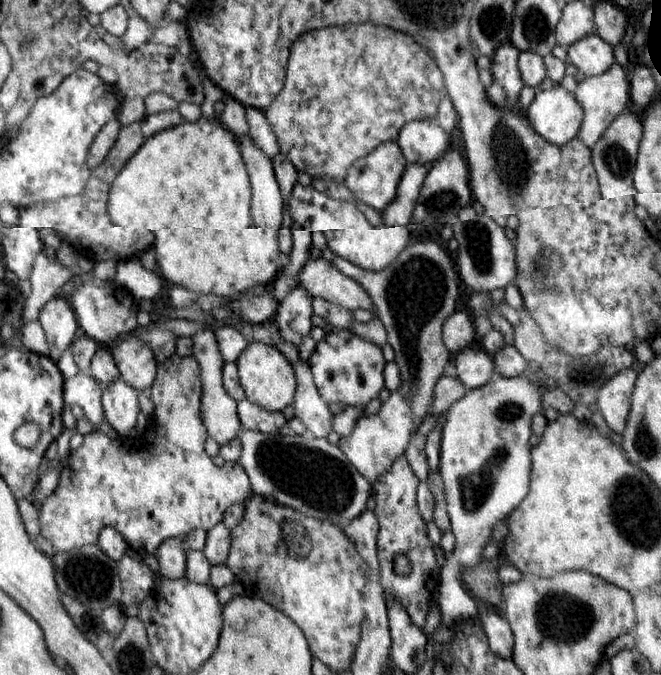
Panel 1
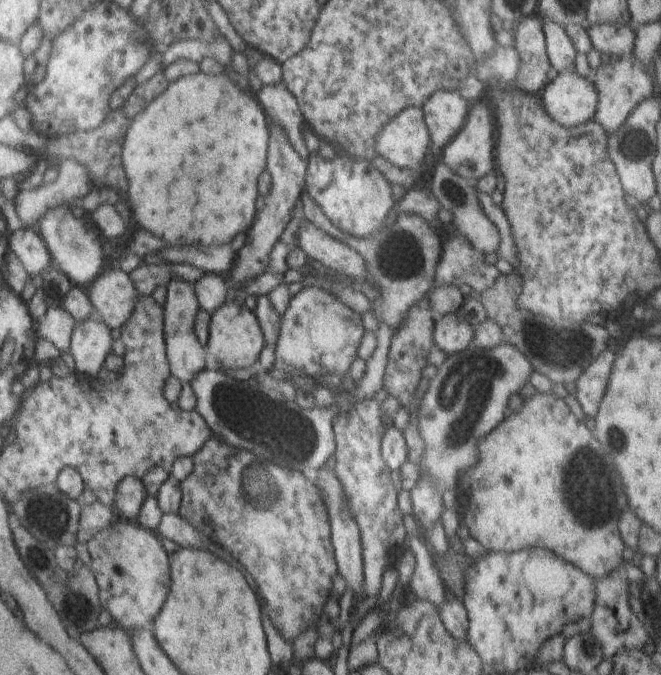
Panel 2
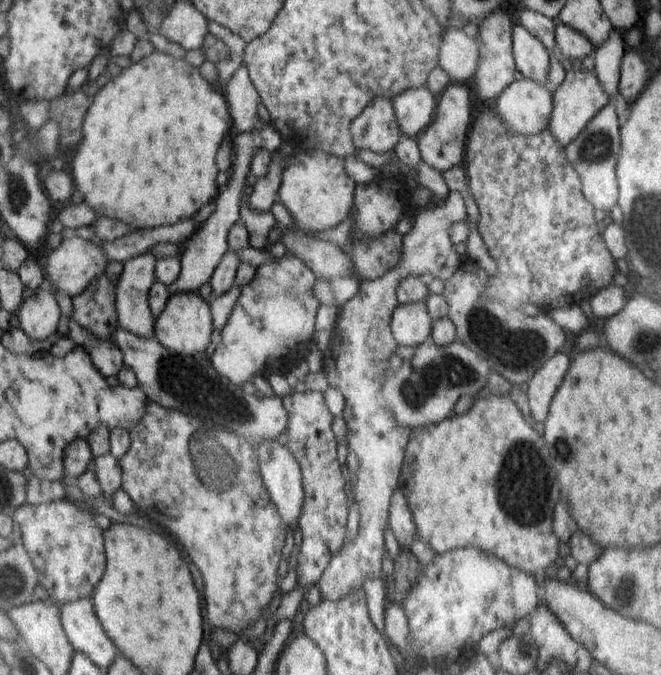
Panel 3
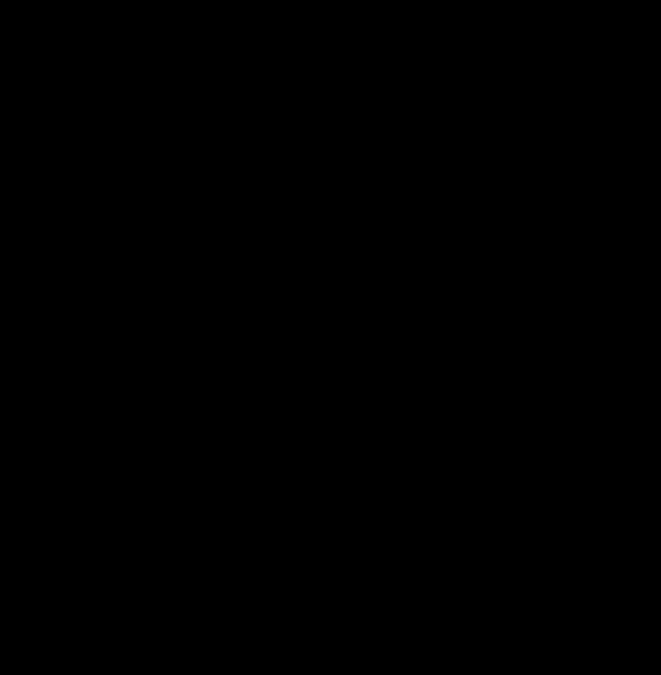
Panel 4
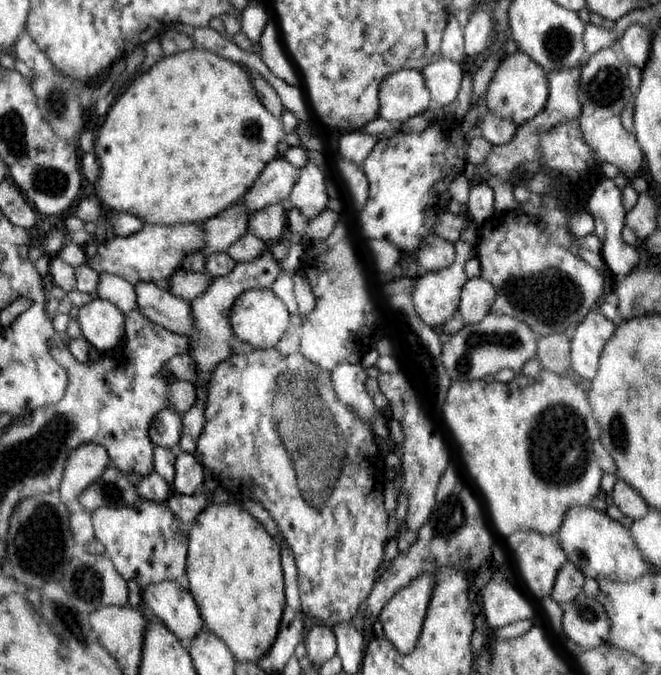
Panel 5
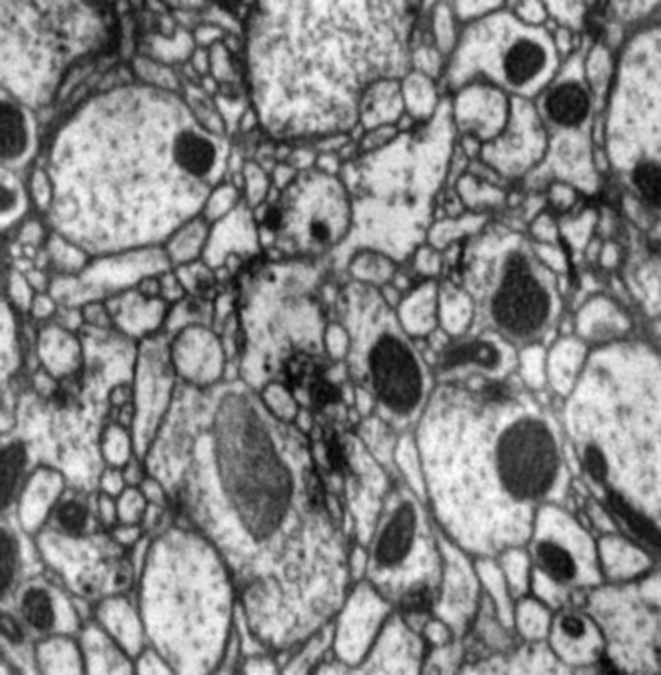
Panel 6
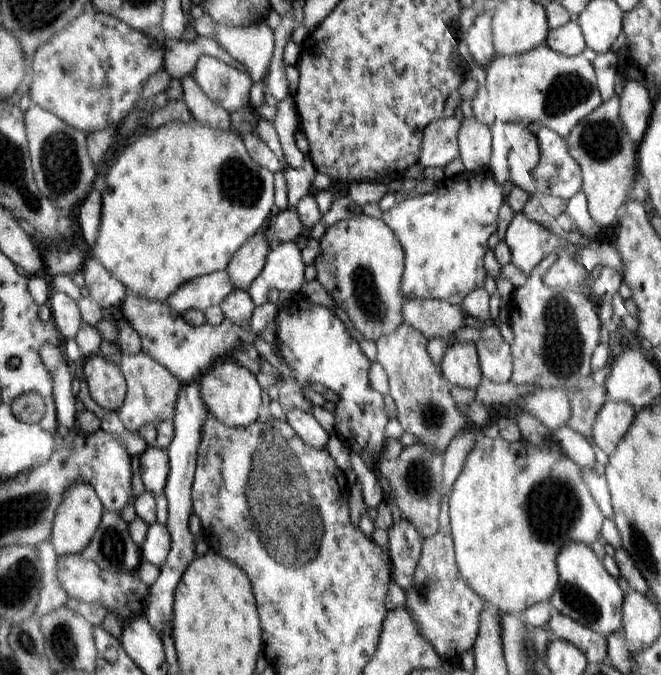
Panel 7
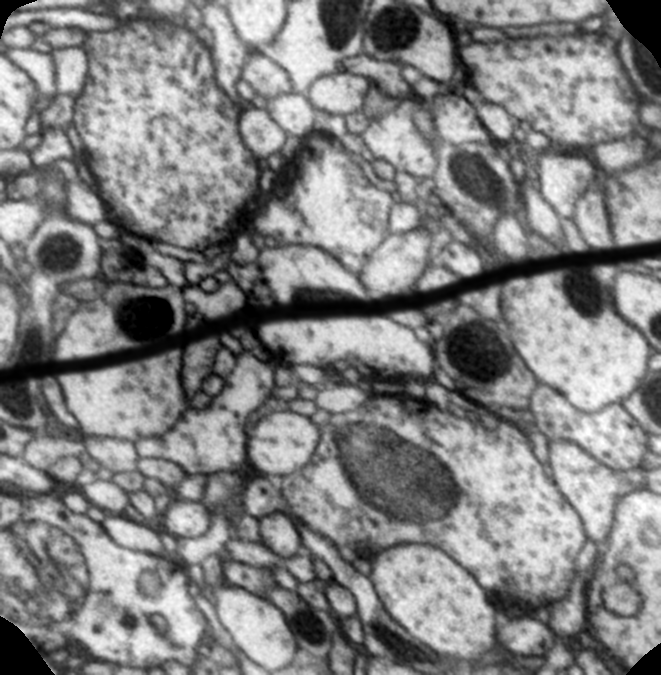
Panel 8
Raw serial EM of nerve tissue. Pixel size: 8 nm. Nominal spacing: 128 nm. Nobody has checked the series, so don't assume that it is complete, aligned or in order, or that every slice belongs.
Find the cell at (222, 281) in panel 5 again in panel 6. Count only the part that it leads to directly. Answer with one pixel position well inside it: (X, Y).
(152, 393)

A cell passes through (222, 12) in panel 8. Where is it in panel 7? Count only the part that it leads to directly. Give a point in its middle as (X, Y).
(478, 39)

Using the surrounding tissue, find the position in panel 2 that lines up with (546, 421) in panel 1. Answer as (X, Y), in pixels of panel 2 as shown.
(514, 393)

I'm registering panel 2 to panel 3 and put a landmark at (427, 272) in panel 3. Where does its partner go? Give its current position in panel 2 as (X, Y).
(472, 281)

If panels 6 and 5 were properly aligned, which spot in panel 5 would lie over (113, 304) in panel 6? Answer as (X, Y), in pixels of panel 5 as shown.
(163, 280)

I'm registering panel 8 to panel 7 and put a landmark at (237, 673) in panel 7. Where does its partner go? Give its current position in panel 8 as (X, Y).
(488, 628)

